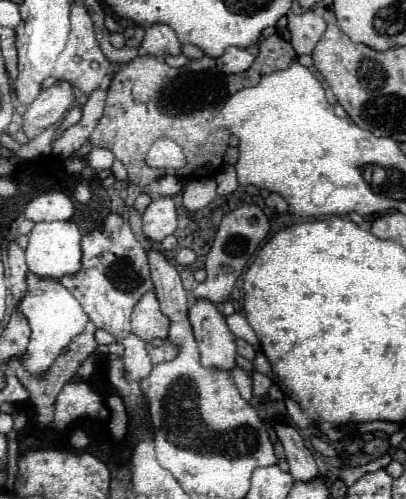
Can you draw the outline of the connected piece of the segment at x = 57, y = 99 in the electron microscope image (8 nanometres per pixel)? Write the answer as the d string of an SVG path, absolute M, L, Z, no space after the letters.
M61 82L57 86L45 88L23 112L23 132L27 138L35 138L45 128L59 124L65 112L73 104L73 88L69 82Z

